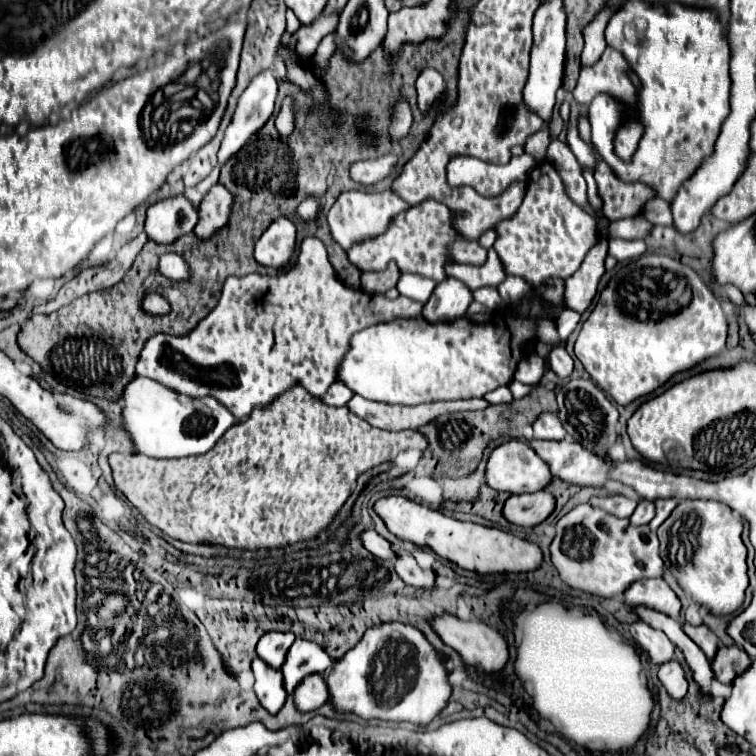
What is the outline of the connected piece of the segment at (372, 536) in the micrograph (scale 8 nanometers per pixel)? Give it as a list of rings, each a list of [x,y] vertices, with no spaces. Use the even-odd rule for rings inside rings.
[[[375,529],[365,531],[365,533],[361,535],[361,539],[363,539],[363,545],[365,545],[365,549],[367,549],[369,553],[373,553],[373,555],[379,557],[379,559],[389,559],[389,561],[393,561],[393,547],[391,547],[391,543],[389,543],[385,537],[381,537]]]

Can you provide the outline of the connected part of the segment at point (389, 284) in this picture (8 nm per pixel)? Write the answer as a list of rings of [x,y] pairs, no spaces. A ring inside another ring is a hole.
[[[389,263],[387,269],[383,269],[383,271],[375,271],[375,273],[363,271],[361,273],[361,283],[363,283],[365,291],[379,295],[379,293],[385,293],[385,291],[393,289],[397,285],[399,275],[401,275],[401,271],[399,271],[397,263]]]

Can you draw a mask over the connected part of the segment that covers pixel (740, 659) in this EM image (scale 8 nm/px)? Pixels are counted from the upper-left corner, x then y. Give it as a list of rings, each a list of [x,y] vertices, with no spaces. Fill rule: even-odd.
[[[719,645],[717,655],[711,661],[711,667],[713,667],[715,679],[729,685],[739,673],[743,673],[749,667],[749,663],[751,663],[749,657],[737,645],[731,645],[731,647]]]

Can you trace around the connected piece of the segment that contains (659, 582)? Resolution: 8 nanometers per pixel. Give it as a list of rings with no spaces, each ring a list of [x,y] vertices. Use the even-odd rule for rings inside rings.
[[[643,579],[633,583],[625,591],[625,603],[629,607],[635,607],[635,605],[651,607],[673,619],[679,619],[679,611],[681,611],[681,603],[677,595],[663,579]]]

